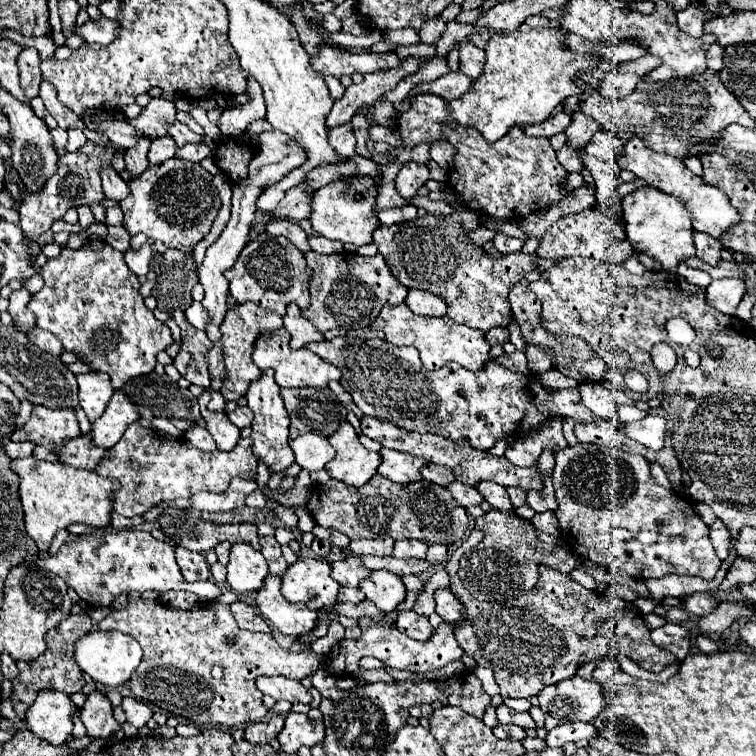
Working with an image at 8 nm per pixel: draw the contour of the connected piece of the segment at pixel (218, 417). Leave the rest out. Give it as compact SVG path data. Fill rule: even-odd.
M205 390L198 397L198 404L200 406L200 412L202 418L206 420L206 428L208 432L214 436L216 444L218 444L218 450L226 452L226 450L232 450L240 438L240 430L236 426L232 426L232 422L228 422L226 414L214 414L214 412L208 412L206 403L209 402L211 396L208 390Z

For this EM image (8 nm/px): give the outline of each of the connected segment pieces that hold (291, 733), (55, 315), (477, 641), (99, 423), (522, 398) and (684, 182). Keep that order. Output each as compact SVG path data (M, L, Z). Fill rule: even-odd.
M312 708L308 714L290 712L286 724L278 734L278 742L284 752L298 752L300 746L314 746L324 740L324 720L320 708Z
M88 240L78 250L62 250L58 260L48 260L42 268L44 288L34 294L28 302L28 308L36 316L36 326L52 332L64 346L64 350L74 352L80 362L88 364L94 372L106 372L112 378L112 386L120 388L130 378L148 374L156 366L156 354L166 350L174 340L170 328L154 318L152 310L144 306L140 296L140 280L128 268L124 254L114 250L106 240Z
M474 529L458 550L454 550L452 556L448 558L446 572L450 574L448 588L454 592L454 596L466 608L466 620L462 624L454 626L456 640L464 648L464 652L476 660L476 666L486 666L486 668L494 670L496 684L500 686L502 698L506 698L506 696L510 696L510 698L538 696L538 692L544 686L572 678L582 664L600 660L600 658L608 656L612 650L628 654L630 658L636 660L636 664L640 668L650 670L650 672L662 672L666 666L676 662L674 654L668 654L666 650L656 650L652 646L652 642L648 642L648 626L646 626L642 614L632 604L628 604L620 598L598 596L598 592L576 584L568 574L560 574L548 566L540 566L540 580L536 582L536 586L532 590L524 592L522 596L514 598L512 602L476 600L472 594L468 594L468 590L462 586L462 582L458 578L458 562L464 554L474 550L483 537L480 530Z
M116 390L110 398L104 414L92 422L92 428L88 432L94 446L112 448L124 434L126 426L138 420L138 412L134 404L124 396L122 390Z
M338 336L332 340L312 342L306 348L312 350L316 356L328 360L342 372L340 384L354 398L356 406L364 414L374 416L378 420L392 422L406 430L416 430L420 434L434 432L434 434L440 434L452 440L466 438L478 450L490 450L496 444L496 440L504 438L506 434L528 432L532 426L538 426L544 420L554 418L554 416L572 416L578 422L596 420L596 416L582 404L578 388L550 392L540 386L534 374L516 374L516 372L502 368L500 364L492 360L486 362L486 366L478 372L466 370L464 366L458 366L456 362L446 362L438 370L426 370L418 358L416 348L400 348L386 340L362 340L362 338L352 338L352 336Z
M632 136L626 146L624 146L624 152L622 156L618 156L618 164L620 168L624 170L630 170L634 172L638 178L644 178L648 184L652 184L654 188L658 190L664 190L666 194L672 194L672 196L678 196L686 202L688 210L692 212L692 226L694 230L698 232L706 232L714 238L720 238L720 234L728 228L732 228L734 224L738 224L740 216L736 212L736 208L728 202L728 196L724 196L718 188L714 186L706 186L702 182L700 176L692 174L684 164L682 160L678 158L672 158L670 154L664 154L664 152L654 152L650 150L648 146L644 146L644 140L638 138L638 136Z

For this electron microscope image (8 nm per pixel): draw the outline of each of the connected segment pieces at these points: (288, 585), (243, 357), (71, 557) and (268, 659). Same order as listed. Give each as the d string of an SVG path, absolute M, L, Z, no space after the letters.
M300 558L282 576L282 596L292 604L320 610L336 602L340 584L330 578L330 564L314 558Z
M252 302L236 304L234 308L230 308L226 312L226 318L224 318L222 326L220 326L222 344L224 344L224 362L226 362L226 382L224 382L222 390L220 390L220 394L226 400L240 400L248 392L248 384L262 376L260 368L252 362L254 340L262 332L270 332L270 330L276 330L280 326L282 326L282 316L280 314L274 314L272 310L266 310L266 308L256 306Z
M98 530L92 534L72 536L58 554L48 556L38 562L40 568L60 576L68 588L74 588L80 600L90 606L110 606L110 602L124 592L166 592L184 590L198 594L202 600L212 600L220 596L220 588L214 582L198 581L189 583L182 578L178 564L174 560L174 546L156 540L144 530Z
M134 600L128 602L124 610L112 610L100 624L100 630L120 630L138 640L144 650L138 670L130 678L130 690L136 698L156 704L158 708L180 714L192 720L198 726L222 724L222 726L246 726L248 722L260 722L266 716L266 706L262 704L262 692L254 686L258 676L276 676L290 674L294 680L312 676L322 666L322 656L314 652L290 652L278 646L272 634L264 632L246 632L236 626L236 620L230 614L228 606L222 604L204 604L188 612L172 610L156 600Z

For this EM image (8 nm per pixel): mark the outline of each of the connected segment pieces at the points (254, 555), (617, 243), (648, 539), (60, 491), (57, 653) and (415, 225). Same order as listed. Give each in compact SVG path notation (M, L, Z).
M234 544L228 562L228 584L234 592L256 592L268 576L264 556L248 544Z
M586 208L578 214L562 216L558 222L554 222L546 230L546 234L540 240L540 246L536 250L536 256L540 256L540 258L586 256L586 258L594 258L602 264L622 264L632 254L634 254L634 250L632 250L632 244L626 240L624 226L612 218L606 218L604 214L596 212L594 208Z
M574 444L556 452L552 482L556 488L556 518L562 536L578 556L604 564L634 578L690 574L712 580L722 560L716 556L710 528L694 512L692 502L654 482L650 462L640 454Z
M34 456L12 460L12 470L20 476L20 500L24 508L26 532L40 550L48 550L56 532L68 528L70 524L90 524L96 528L106 528L110 524L110 494L120 486L114 478L98 476L90 470L62 466L58 462L52 464Z
M80 612L76 616L68 616L64 622L60 622L56 628L52 628L52 646L46 648L44 654L30 662L16 662L18 664L18 676L12 680L12 694L10 700L14 704L14 710L20 718L24 718L24 710L36 700L36 694L44 688L56 688L66 694L80 692L84 686L82 670L74 660L74 642L82 636L86 636L92 630L90 616L86 612Z
M460 206L448 218L426 214L410 222L380 226L374 232L374 244L404 286L440 294L448 302L448 316L454 322L488 332L494 326L508 326L508 316L512 314L508 290L526 272L534 270L536 256L514 252L494 260L470 244L468 232L476 228L478 216Z

